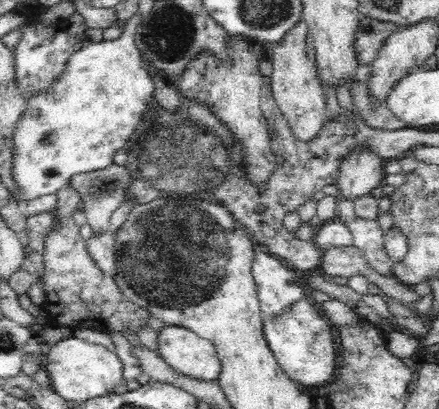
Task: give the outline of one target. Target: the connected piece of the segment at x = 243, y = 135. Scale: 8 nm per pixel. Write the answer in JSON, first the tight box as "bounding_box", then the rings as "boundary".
{"bounding_box":[176,36,277,186],"boundary":[[[229,36],[225,42],[225,57],[216,57],[214,52],[200,52],[196,58],[192,58],[186,65],[181,78],[176,83],[177,94],[191,97],[192,100],[203,101],[207,104],[217,120],[226,125],[226,129],[236,136],[236,141],[244,145],[244,173],[252,185],[262,186],[272,177],[272,172],[276,171],[277,161],[271,148],[271,136],[268,135],[267,118],[261,109],[263,74],[259,69],[260,56],[254,53],[252,42],[246,38]]]}

